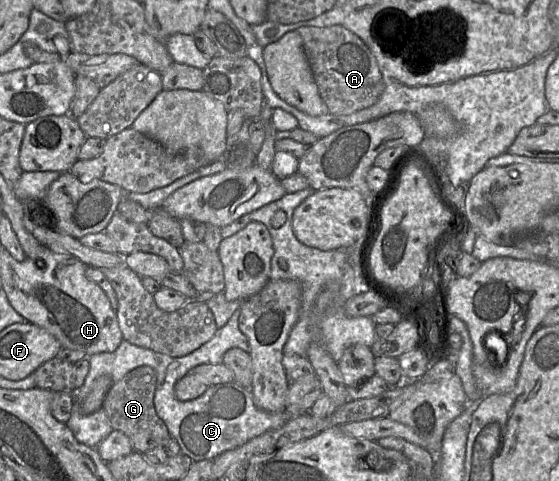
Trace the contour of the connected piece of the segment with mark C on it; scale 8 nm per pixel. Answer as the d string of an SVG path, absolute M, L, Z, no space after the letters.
M238 308L228 322L219 328L214 336L192 353L182 357L171 357L147 348L138 347L123 340L113 352L103 352L87 356L90 367L81 387L71 393L74 405L66 425L76 440L89 447L96 448L113 430L103 408L86 415L81 405L91 392L95 380L102 375L110 375L113 383L119 381L125 374L139 366L149 366L156 373L156 389L154 407L157 415L163 420L171 438L180 446L180 452L190 457L194 462L204 459L213 460L223 452L237 448L249 440L271 430L280 428L290 418L284 412L267 412L254 404L250 388L244 388L235 381L211 385L198 398L180 401L175 396L175 384L193 368L205 364L223 363L223 356L231 348L240 348L250 352L247 337L239 329L241 308Z

